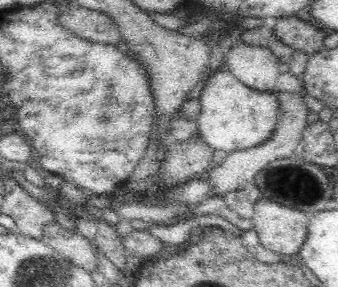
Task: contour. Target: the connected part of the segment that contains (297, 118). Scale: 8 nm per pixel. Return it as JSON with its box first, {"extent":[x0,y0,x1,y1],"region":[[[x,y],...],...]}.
{"extent":[204,92,310,197],"region":[[[303,92],[276,93],[276,99],[278,99],[280,109],[277,125],[275,125],[273,133],[263,143],[259,143],[255,147],[228,152],[227,157],[223,159],[220,165],[213,166],[204,176],[205,181],[208,181],[210,184],[209,195],[224,197],[227,192],[241,190],[245,184],[252,182],[257,176],[257,173],[263,171],[273,160],[294,156],[294,149],[297,147],[303,131],[308,126],[306,118],[310,111],[308,111],[303,102],[304,96],[305,94]]]}

